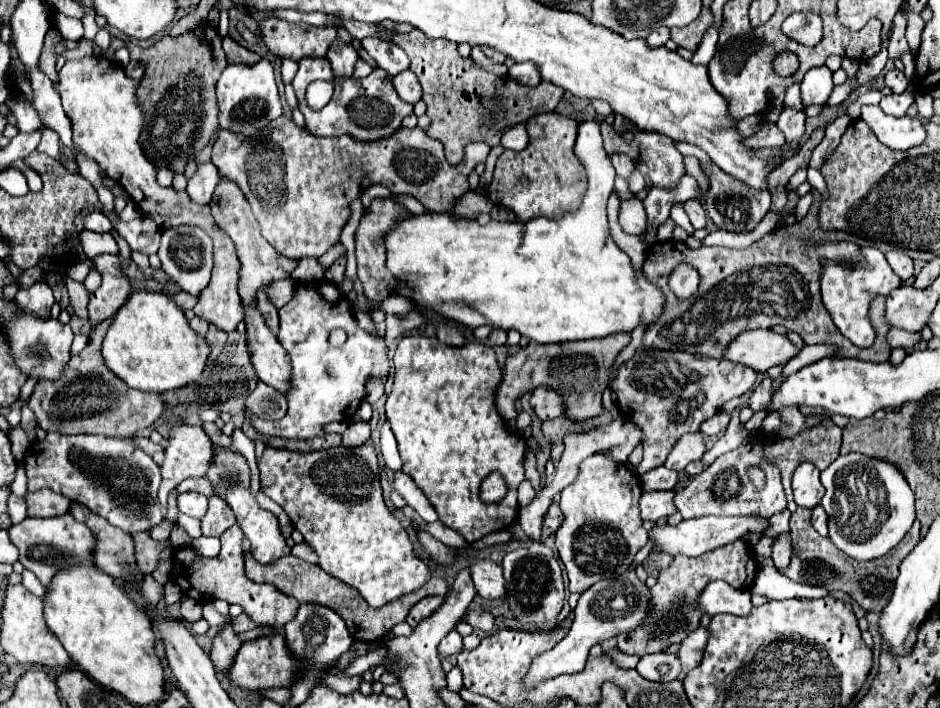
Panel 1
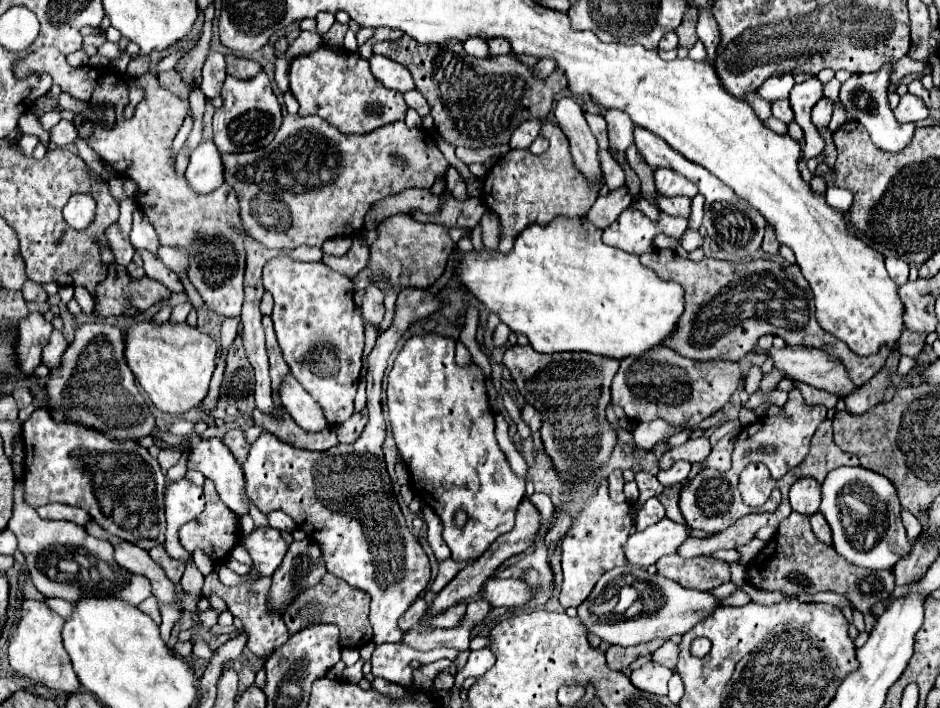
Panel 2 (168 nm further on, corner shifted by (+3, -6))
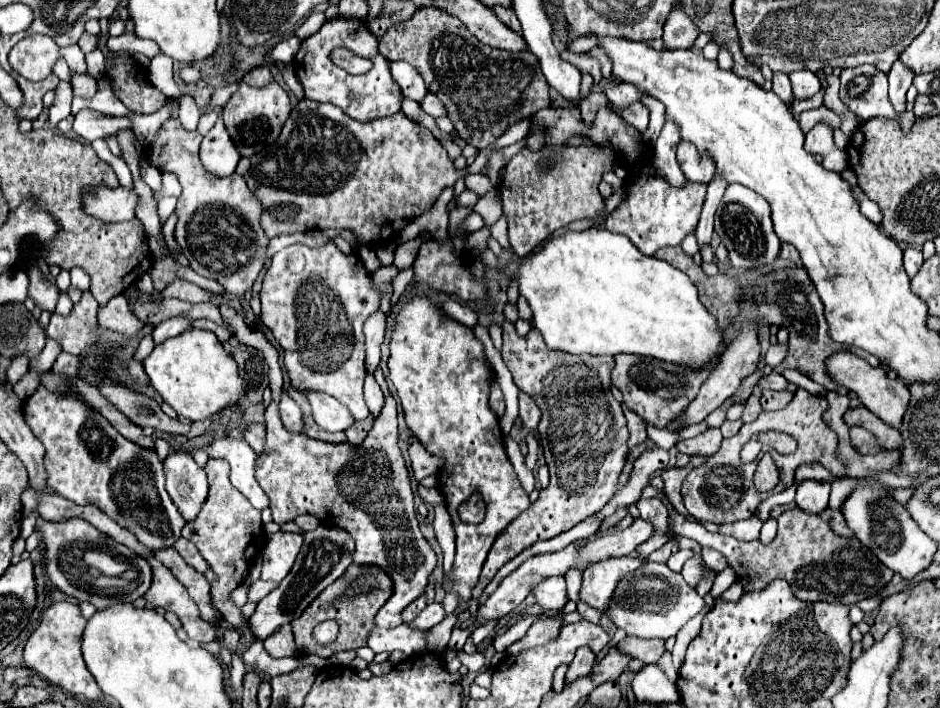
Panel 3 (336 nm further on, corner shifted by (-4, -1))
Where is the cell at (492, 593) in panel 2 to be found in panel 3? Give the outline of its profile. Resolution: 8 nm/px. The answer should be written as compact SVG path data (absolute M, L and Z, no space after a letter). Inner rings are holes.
M551 577L541 581L533 593L537 595L537 605L541 605L545 611L551 613L561 613L563 607L567 605L567 585L563 577Z

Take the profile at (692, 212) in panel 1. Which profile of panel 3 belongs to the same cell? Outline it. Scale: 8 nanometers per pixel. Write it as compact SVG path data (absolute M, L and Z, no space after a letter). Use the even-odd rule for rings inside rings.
M667 119L663 129L661 129L661 135L655 143L651 167L647 167L647 171L659 171L665 179L669 179L669 183L673 187L681 187L687 181L683 171L679 169L679 163L677 163L677 157L675 157L679 141L681 141L679 125L675 121Z

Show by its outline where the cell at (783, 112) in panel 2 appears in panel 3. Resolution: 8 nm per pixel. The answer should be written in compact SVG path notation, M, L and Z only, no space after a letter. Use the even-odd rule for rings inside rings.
M773 73L773 91L779 95L783 101L791 99L791 83L787 73Z

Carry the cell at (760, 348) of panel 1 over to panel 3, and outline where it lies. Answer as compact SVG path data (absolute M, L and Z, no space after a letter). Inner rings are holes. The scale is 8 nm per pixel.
M847 351L835 353L833 359L827 361L827 369L829 369L831 379L837 381L839 385L845 385L849 391L857 393L857 397L861 399L861 403L869 411L873 411L875 415L879 415L893 429L899 429L901 427L903 415L907 411L907 405L909 405L909 389L899 379L895 379L895 381L889 379L883 367L871 367L869 363L865 363L863 359L851 355Z

